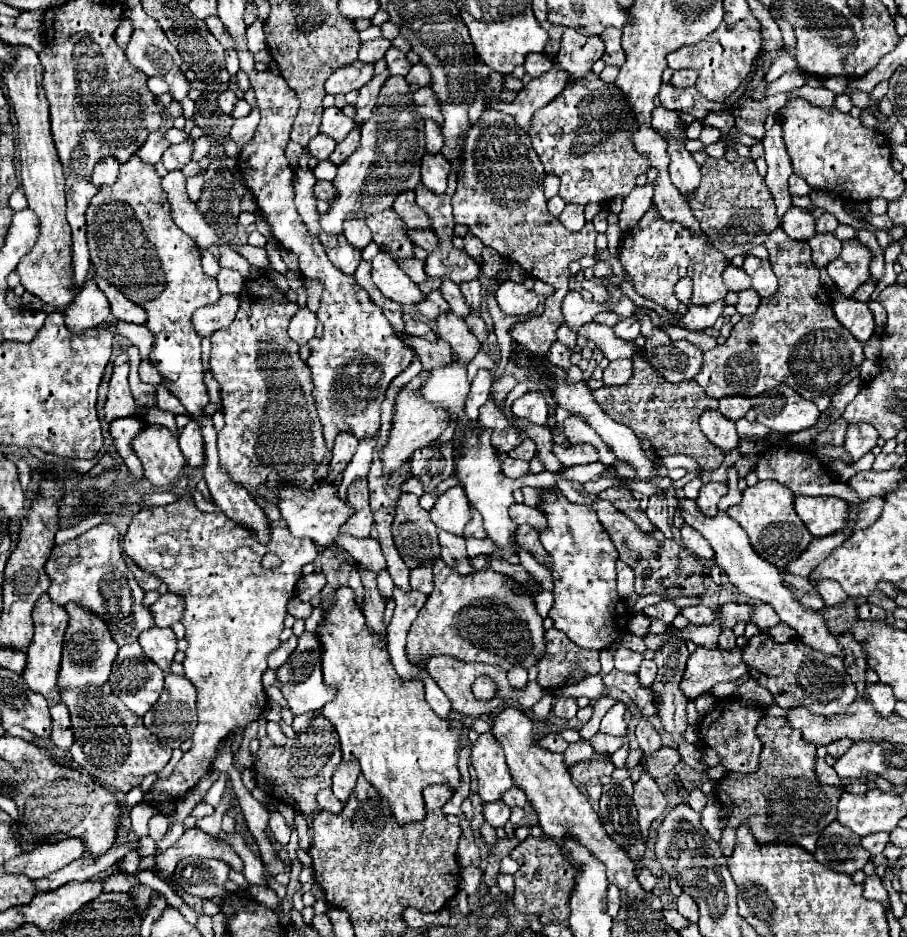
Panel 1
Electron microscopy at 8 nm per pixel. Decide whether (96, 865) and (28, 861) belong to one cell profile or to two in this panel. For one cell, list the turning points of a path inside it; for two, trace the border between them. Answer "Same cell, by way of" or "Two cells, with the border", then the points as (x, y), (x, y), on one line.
Two cells, with the border (34, 881), (50, 876), (53, 872), (59, 871), (67, 866), (67, 864), (73, 862), (73, 860), (82, 857)

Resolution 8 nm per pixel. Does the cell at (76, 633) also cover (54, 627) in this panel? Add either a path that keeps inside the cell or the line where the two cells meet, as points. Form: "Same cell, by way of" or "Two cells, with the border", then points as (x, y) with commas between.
Two cells, with the border (60, 692), (59, 688), (56, 687), (56, 683), (60, 670), (65, 632), (69, 627), (70, 620), (65, 607)

